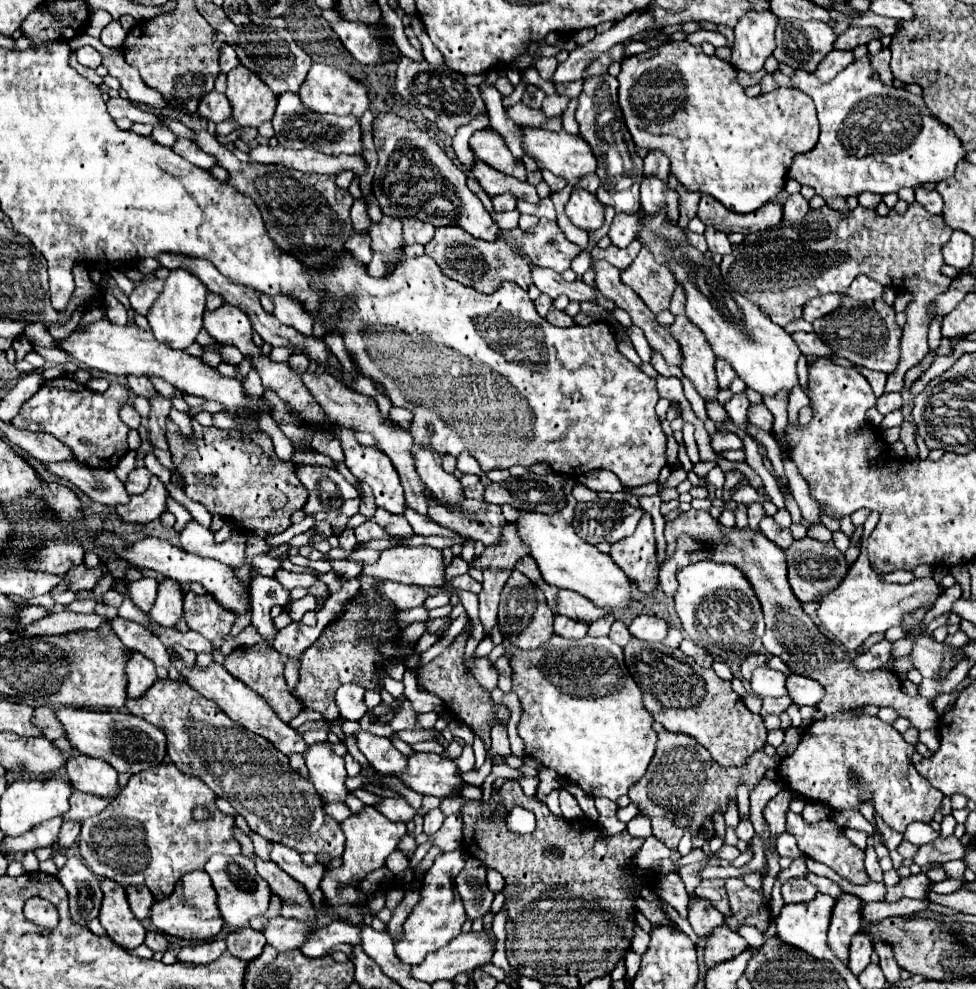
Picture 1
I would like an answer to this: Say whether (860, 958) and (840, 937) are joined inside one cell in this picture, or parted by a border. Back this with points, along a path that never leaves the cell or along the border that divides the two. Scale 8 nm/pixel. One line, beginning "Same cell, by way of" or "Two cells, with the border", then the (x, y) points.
Two cells, with the border (846, 966), (849, 962), (849, 945), (851, 939), (859, 931), (863, 929)

